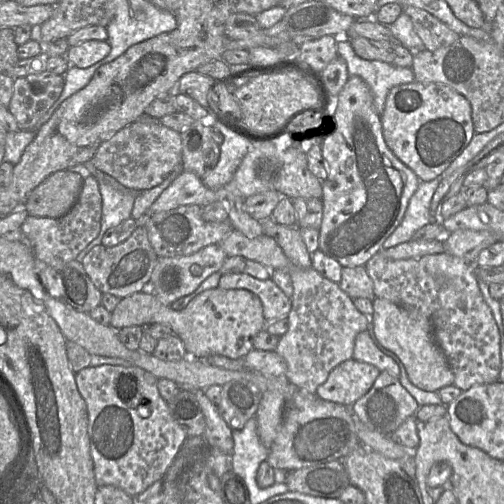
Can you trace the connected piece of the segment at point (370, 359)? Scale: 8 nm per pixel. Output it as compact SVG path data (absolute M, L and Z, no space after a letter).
M368 330L357 334L355 338L353 358L355 360L369 363L399 379L400 369L394 360L380 351L373 343Z

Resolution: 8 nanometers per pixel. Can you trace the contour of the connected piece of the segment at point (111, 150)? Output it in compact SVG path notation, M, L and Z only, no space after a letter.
M134 121L104 141L91 162L129 190L148 190L159 185L175 169L182 168L181 136L161 123Z

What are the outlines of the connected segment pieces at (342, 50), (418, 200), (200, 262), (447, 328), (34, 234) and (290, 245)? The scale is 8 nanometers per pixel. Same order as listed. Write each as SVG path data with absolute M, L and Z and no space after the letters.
M349 38L336 39L337 51L347 64L350 76L358 76L369 86L375 110L381 116L391 88L415 81L411 68L397 67L378 60L364 60L356 55Z
M440 178L420 182L417 190L409 200L402 222L385 240L382 250L387 250L398 244L410 241L417 230L433 221L430 203L439 182Z
M219 244L208 245L199 251L175 257L159 257L154 267L148 289L165 305L191 294L211 274L218 272L227 258Z
M446 252L402 260L388 259L377 253L365 264L365 269L373 281L376 297L417 311L430 320L435 340L454 374L453 385L461 391L466 391L474 385L499 381L501 370L499 329L478 286L473 265Z
M90 175L82 186L81 193L72 209L60 218L28 216L20 231L30 243L36 259L61 271L64 266L75 260L78 254L99 234L102 217L102 197L97 179Z
M271 217L260 220L260 222L264 234L272 237L277 242L292 263L301 268L312 267L311 255L297 225L282 225Z

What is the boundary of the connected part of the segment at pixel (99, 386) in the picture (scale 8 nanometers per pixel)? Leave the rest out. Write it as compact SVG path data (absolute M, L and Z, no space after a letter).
M88 366L75 373L78 391L87 406L90 453L97 486L112 485L131 496L137 496L154 482L163 480L188 438L172 417L168 403L161 397L158 380L153 374L137 366Z

